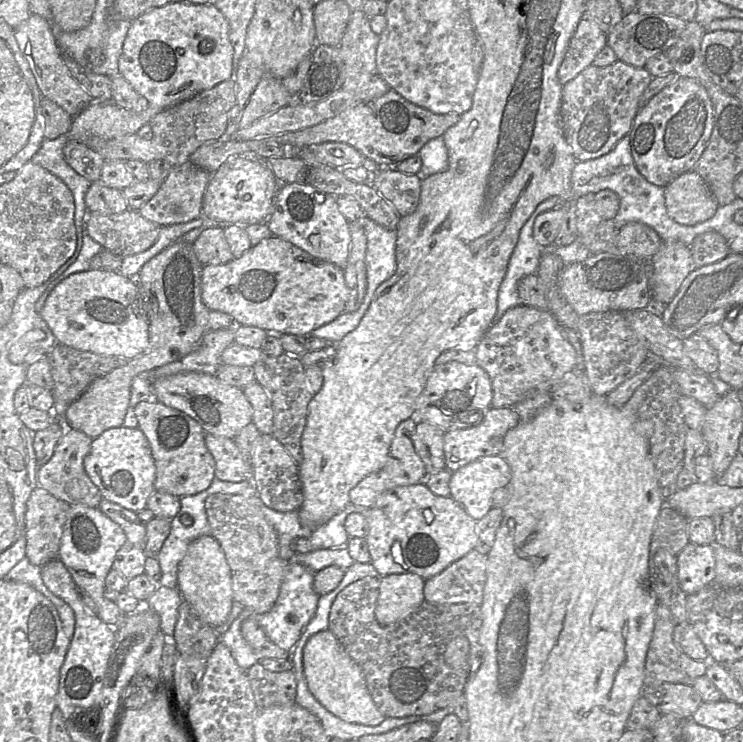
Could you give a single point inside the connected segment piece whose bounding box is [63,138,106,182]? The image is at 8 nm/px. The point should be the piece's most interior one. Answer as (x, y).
(85, 161)

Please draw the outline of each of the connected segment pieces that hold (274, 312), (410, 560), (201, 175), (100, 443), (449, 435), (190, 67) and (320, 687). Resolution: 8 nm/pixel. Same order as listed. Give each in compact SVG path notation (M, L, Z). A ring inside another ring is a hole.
M272 235L228 263L203 265L201 298L208 309L230 315L236 325L254 326L277 335L307 336L345 311L349 290L344 268L320 260L292 243Z
M424 482L383 492L362 514L368 523L365 539L371 563L380 577L415 573L427 580L475 549L477 544L476 520L452 497L434 494ZM425 511L433 516L429 523L424 518Z
M190 161L172 167L154 196L138 212L145 219L161 227L187 223L201 217L203 196L210 175L210 173L197 167Z
M125 426L111 428L93 439L89 453L84 458L84 468L91 481L97 486L103 499L116 503L128 510L139 512L146 508L149 497L155 491L156 467L150 443L145 434L137 428Z
M489 407L477 425L446 430L444 432L446 469L452 473L480 457L501 455L506 433L520 421L520 417L513 407Z
M168 3L130 24L118 59L122 75L152 107L164 109L233 77L229 23L215 5Z
M329 629L320 631L309 639L303 650L303 666L308 689L336 717L365 726L378 726L386 719L368 691L363 670Z

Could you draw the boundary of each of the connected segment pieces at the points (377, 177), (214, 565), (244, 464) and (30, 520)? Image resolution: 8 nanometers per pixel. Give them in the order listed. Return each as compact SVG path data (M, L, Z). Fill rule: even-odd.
M395 167L381 168L371 177L371 184L401 217L416 210L420 200L421 182L418 174L405 174Z
M201 536L190 543L179 565L177 589L202 621L212 627L225 622L234 601L232 574L225 553L213 536Z
M206 433L205 444L214 457L217 479L239 483L253 477L252 465L239 451L234 439Z
M37 486L31 493L25 512L25 554L29 561L36 566L44 566L48 562L58 558L60 541L70 504L62 501L46 489Z

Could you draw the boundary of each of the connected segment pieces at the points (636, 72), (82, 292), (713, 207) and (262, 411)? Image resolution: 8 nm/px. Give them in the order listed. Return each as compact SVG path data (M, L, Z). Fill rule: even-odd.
M617 60L606 67L592 64L563 85L561 123L578 162L609 153L625 135L629 135L639 111L640 98L652 78L645 67L636 68Z
M98 269L77 272L55 285L40 315L57 343L98 355L133 359L149 343L149 323L135 278Z
M687 171L664 188L668 215L677 223L693 226L716 213L719 204L709 186L695 171Z
M257 381L243 391L253 409L252 422L261 434L273 434L274 409L268 392Z

